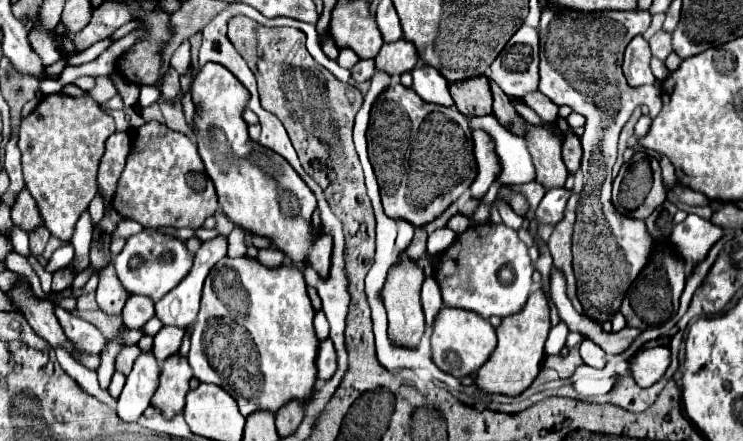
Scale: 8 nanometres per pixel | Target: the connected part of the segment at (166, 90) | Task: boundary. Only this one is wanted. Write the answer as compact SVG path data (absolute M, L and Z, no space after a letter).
M170 66L168 68L168 72L162 76L162 86L163 91L162 94L168 98L168 100L172 100L172 98L176 98L178 94L180 94L180 82L178 82L178 72Z

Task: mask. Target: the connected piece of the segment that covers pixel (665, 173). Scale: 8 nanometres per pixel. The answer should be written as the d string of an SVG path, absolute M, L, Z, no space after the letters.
M662 155L660 160L660 167L662 171L662 178L664 180L664 185L666 186L668 192L673 190L678 182L675 174L675 168L669 161L669 159Z

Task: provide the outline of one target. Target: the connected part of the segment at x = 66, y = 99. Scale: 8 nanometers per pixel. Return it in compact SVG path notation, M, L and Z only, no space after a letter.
M44 96L36 110L22 120L18 148L22 152L26 190L36 200L44 226L52 236L66 242L72 238L76 220L98 192L98 162L104 154L106 138L114 132L112 116L102 112L92 96Z

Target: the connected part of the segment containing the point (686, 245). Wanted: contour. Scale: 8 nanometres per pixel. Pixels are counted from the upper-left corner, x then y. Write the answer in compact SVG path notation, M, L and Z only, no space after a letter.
M688 214L682 224L674 226L672 242L678 254L684 260L692 260L692 264L700 262L710 250L710 246L724 234L724 230L710 220L704 220L696 214Z

